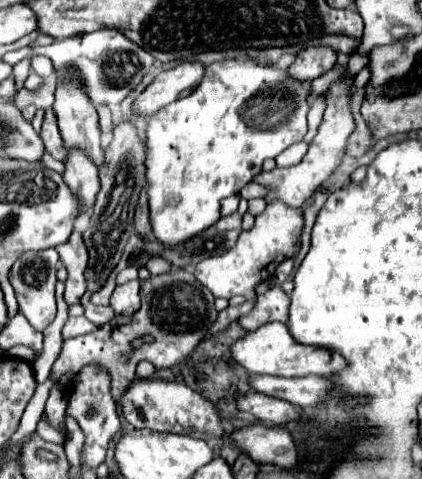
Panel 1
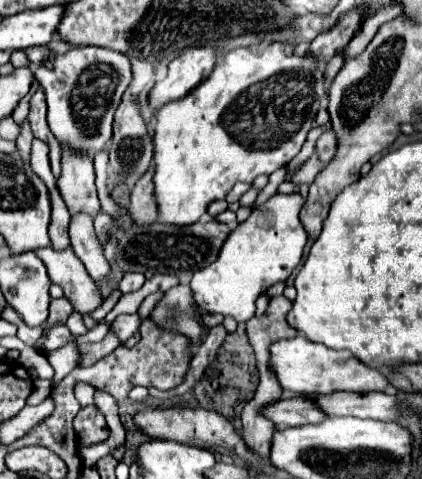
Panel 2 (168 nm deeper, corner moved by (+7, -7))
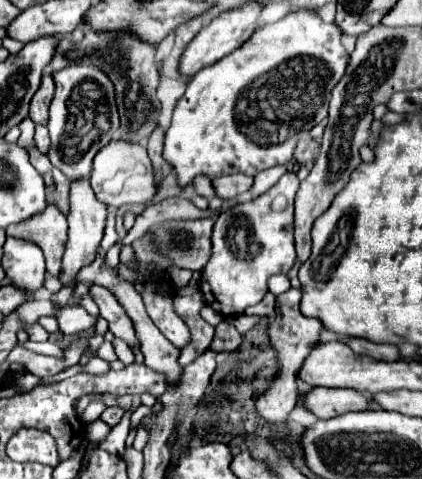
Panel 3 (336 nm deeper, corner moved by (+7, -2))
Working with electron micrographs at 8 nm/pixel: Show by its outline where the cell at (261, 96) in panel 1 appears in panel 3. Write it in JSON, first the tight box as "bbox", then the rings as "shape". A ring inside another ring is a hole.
{"bbox":[164,11,348,187],"shape":[[[298,11],[274,25],[266,25],[236,51],[198,71],[190,79],[186,93],[178,99],[172,125],[164,137],[164,159],[176,173],[178,185],[186,187],[198,175],[216,179],[244,173],[254,177],[268,167],[292,161],[300,127],[306,119],[310,121],[310,115],[322,115],[322,99],[330,99],[330,91],[346,71],[348,53],[340,39],[342,31],[334,23],[322,23],[322,19],[310,11]]]}

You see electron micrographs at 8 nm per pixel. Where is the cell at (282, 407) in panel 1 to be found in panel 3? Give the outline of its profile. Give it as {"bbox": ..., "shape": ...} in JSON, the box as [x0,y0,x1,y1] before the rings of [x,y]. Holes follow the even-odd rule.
{"bbox":[304,387,370,419],"shape":[[[312,387],[304,393],[304,407],[318,419],[332,419],[346,411],[360,411],[370,407],[370,399],[354,389]]]}

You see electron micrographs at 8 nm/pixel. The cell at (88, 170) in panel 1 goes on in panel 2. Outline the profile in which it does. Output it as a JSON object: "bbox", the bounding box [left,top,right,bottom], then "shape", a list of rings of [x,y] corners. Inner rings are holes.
{"bbox":[70,214,110,286],"shape":[[[76,214],[70,222],[70,242],[76,256],[82,260],[88,276],[100,286],[110,274],[110,262],[104,258],[102,242],[98,240],[92,218],[88,214]]]}

